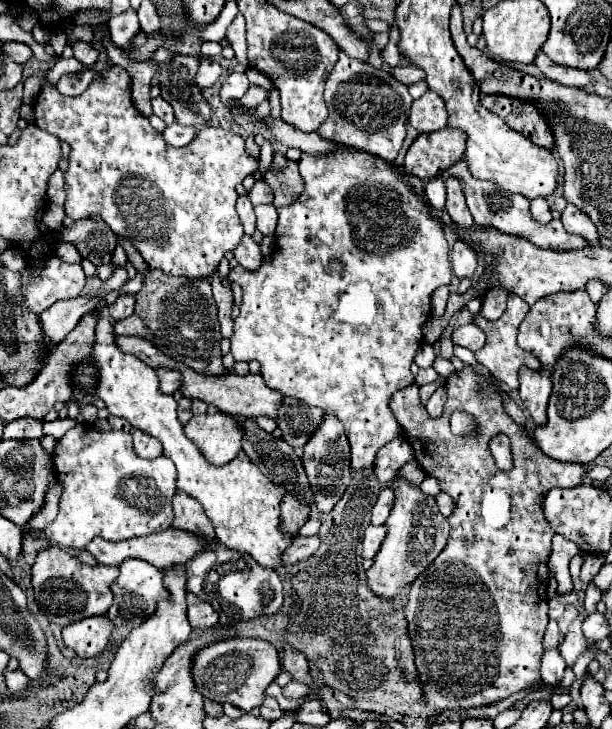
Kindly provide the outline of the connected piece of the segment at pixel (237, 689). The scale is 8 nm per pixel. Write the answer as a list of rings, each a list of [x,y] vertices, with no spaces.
[[[230,638],[204,648],[204,652],[198,652],[194,660],[194,680],[202,696],[220,704],[230,702],[244,712],[262,706],[266,700],[266,688],[278,678],[280,672],[284,672],[278,650],[260,638]]]

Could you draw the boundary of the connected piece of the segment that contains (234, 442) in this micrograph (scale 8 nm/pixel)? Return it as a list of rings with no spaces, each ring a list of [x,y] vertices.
[[[206,412],[192,416],[184,426],[186,436],[198,444],[204,456],[214,464],[228,464],[242,450],[244,430],[238,426],[238,420],[226,412]]]

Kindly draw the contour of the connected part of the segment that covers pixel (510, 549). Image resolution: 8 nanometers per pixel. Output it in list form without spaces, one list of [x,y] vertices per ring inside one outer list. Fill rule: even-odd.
[[[464,366],[464,370],[448,376],[448,400],[442,418],[432,420],[426,416],[426,412],[420,408],[416,384],[406,386],[402,392],[392,396],[392,412],[402,424],[404,438],[412,444],[420,468],[428,476],[436,476],[442,490],[456,500],[456,508],[448,518],[452,530],[446,550],[442,550],[430,568],[426,568],[426,572],[414,580],[406,606],[416,668],[426,694],[424,700],[436,710],[486,706],[528,688],[532,682],[542,682],[540,654],[542,636],[548,624],[546,562],[554,530],[546,524],[540,498],[554,486],[570,488],[582,484],[582,466],[562,464],[538,452],[538,446],[532,444],[528,434],[522,432],[520,426],[516,426],[516,422],[506,414],[504,394],[494,386],[494,382],[488,382],[488,378],[478,374],[472,366]],[[456,410],[462,410],[476,420],[474,436],[452,434],[450,416]],[[498,432],[504,432],[508,438],[512,438],[514,468],[510,472],[498,470],[488,450],[488,440]]]

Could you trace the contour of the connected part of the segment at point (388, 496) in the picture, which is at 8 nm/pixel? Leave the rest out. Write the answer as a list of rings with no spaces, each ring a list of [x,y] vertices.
[[[386,486],[380,490],[380,496],[372,508],[372,524],[384,524],[388,514],[390,514],[390,508],[392,508],[392,502],[394,502],[394,494],[392,490]]]

